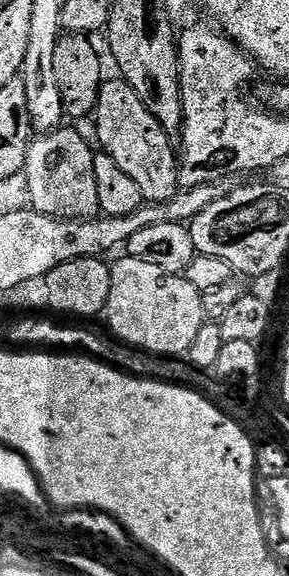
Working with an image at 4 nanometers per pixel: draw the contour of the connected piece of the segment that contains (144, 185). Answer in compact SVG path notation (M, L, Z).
M106 80L99 91L95 118L97 117L96 144L139 187L142 198L154 205L163 205L179 192L177 171L179 157L170 134L159 127L159 121L147 111L143 99L125 81Z

